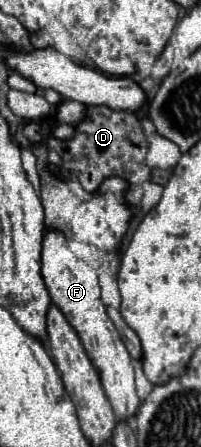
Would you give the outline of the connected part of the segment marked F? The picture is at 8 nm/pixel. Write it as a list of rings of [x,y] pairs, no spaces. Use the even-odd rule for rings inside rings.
[[[47,231],[43,239],[43,267],[41,267],[45,285],[49,289],[49,295],[53,303],[63,311],[71,327],[81,337],[81,343],[91,359],[91,363],[97,367],[101,385],[105,389],[107,399],[111,401],[111,407],[115,411],[117,421],[127,421],[135,415],[139,407],[139,397],[135,391],[135,371],[133,361],[129,357],[129,351],[125,349],[115,325],[105,313],[105,305],[99,299],[99,281],[97,271],[89,267],[85,261],[77,259],[65,245],[65,237],[59,231]]]

